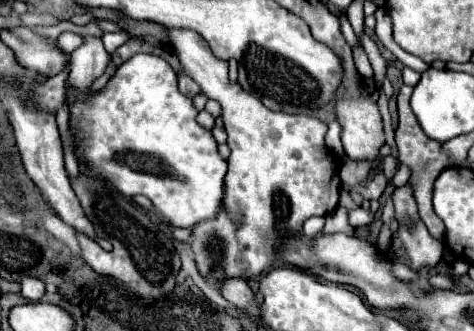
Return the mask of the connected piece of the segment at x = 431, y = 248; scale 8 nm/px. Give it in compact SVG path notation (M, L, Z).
M406 183L402 187L396 187L392 193L395 218L398 221L398 233L396 237L402 243L402 249L410 261L410 267L414 271L420 271L422 267L436 267L436 263L444 255L444 243L434 239L422 219L416 211L416 201L412 195L412 185Z

